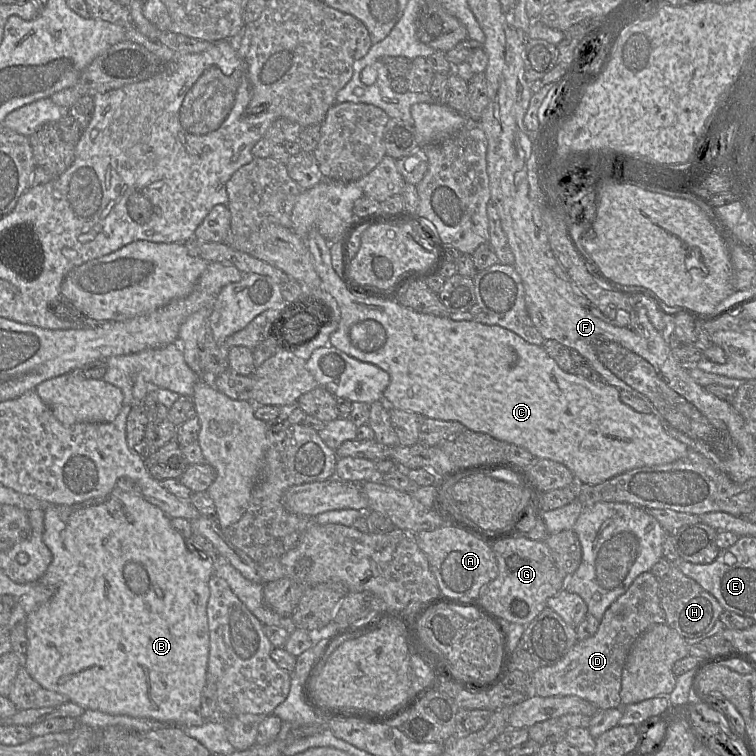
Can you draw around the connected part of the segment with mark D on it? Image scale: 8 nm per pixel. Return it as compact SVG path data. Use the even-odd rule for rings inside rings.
M650 571L643 572L607 608L593 636L577 641L560 661L532 674L535 694L577 696L597 706L598 710L623 707L620 697L622 671L630 648L651 625L663 623L666 617L659 599L659 579Z

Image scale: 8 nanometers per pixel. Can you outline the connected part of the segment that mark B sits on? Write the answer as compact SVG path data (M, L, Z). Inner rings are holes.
M116 487L103 498L72 505L48 505L44 509L42 539L52 553L52 561L39 581L52 586L54 594L46 603L29 613L24 621L28 641L24 668L29 675L43 688L67 696L69 701L85 710L149 718L182 728L204 724L206 720L201 716L200 705L201 694L206 685L210 647L206 607L210 596L209 580L217 561L191 550L186 540L172 527L171 518L141 494L125 492Z

